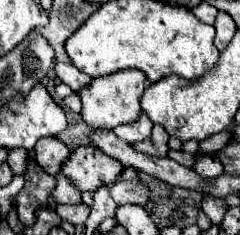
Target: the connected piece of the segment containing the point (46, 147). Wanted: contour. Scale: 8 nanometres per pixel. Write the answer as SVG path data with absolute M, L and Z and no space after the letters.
M46 137L36 143L36 161L48 175L58 175L62 163L70 157L70 149L56 137Z

